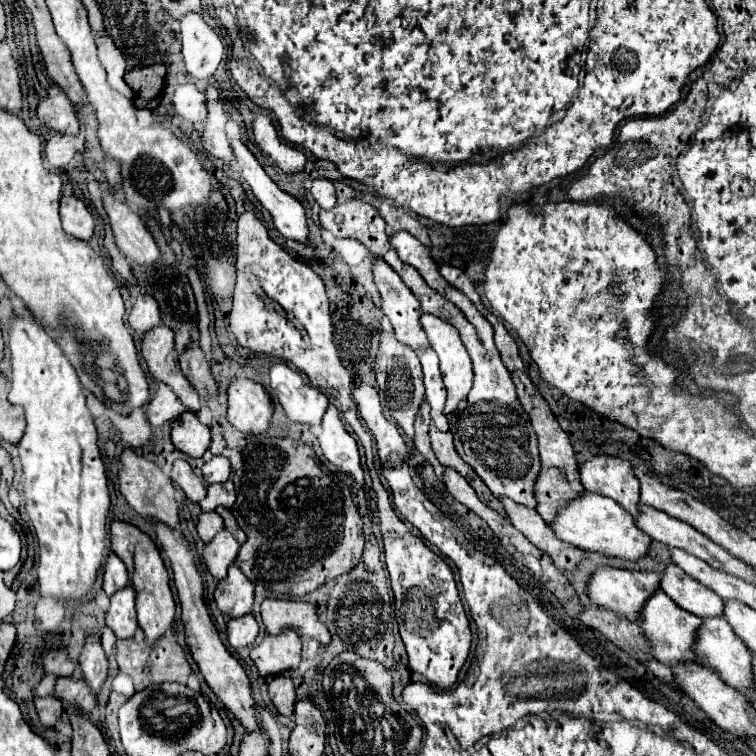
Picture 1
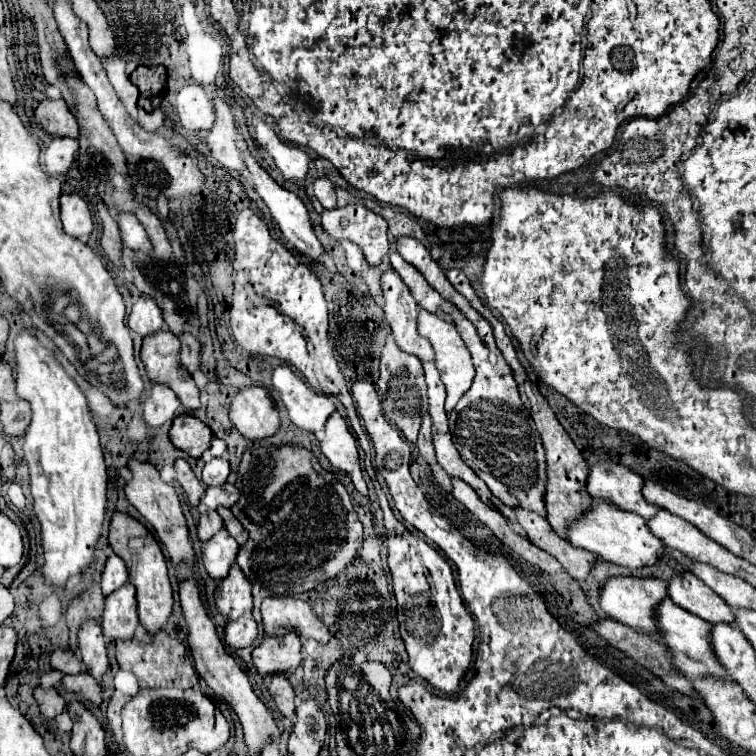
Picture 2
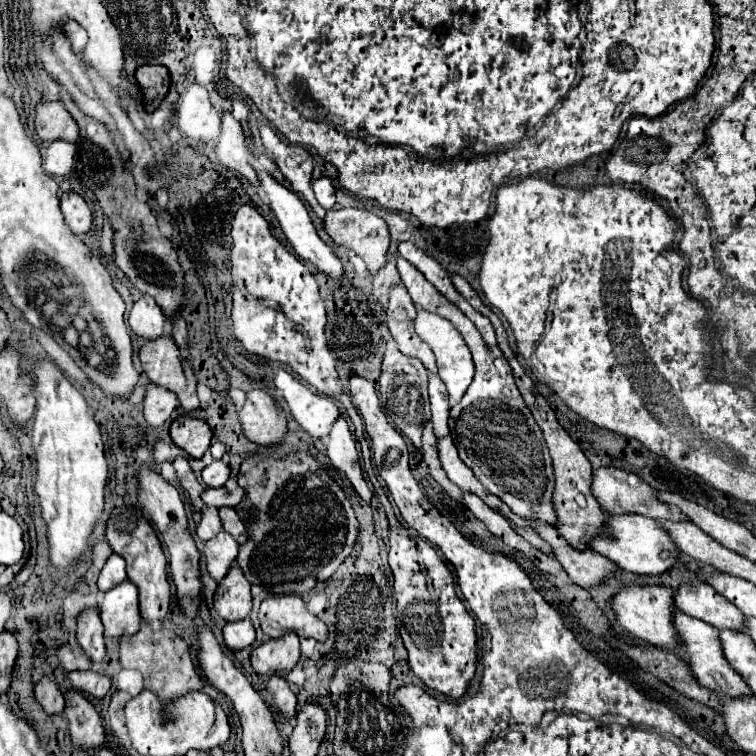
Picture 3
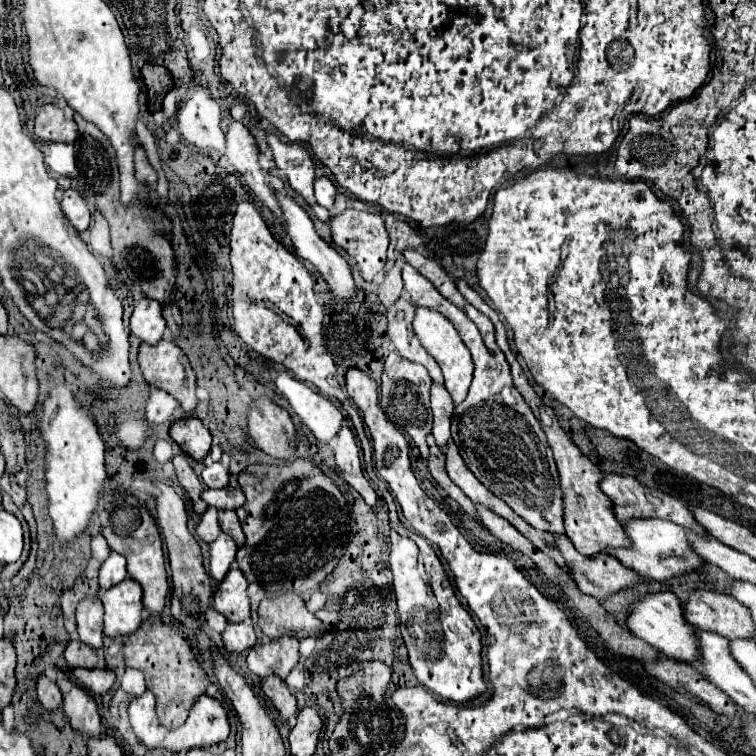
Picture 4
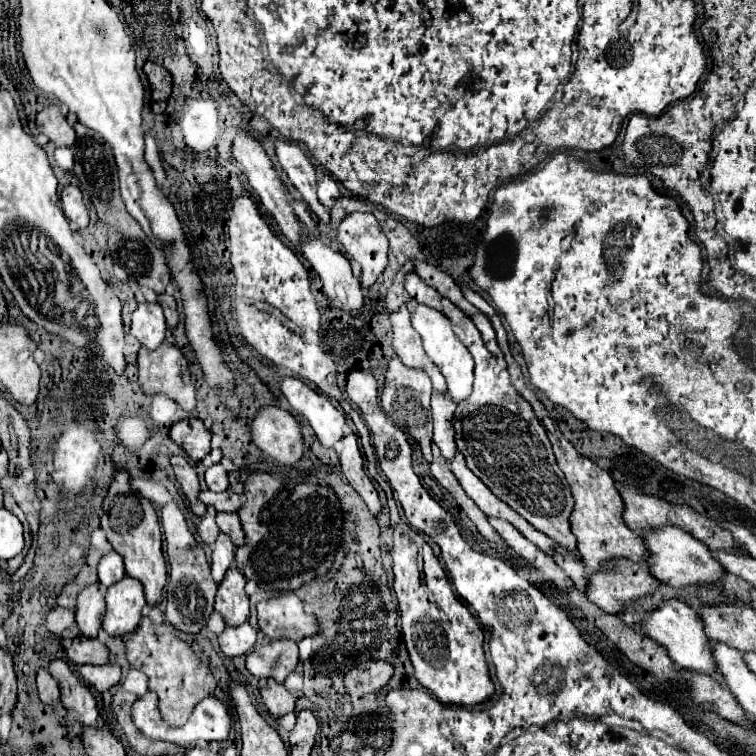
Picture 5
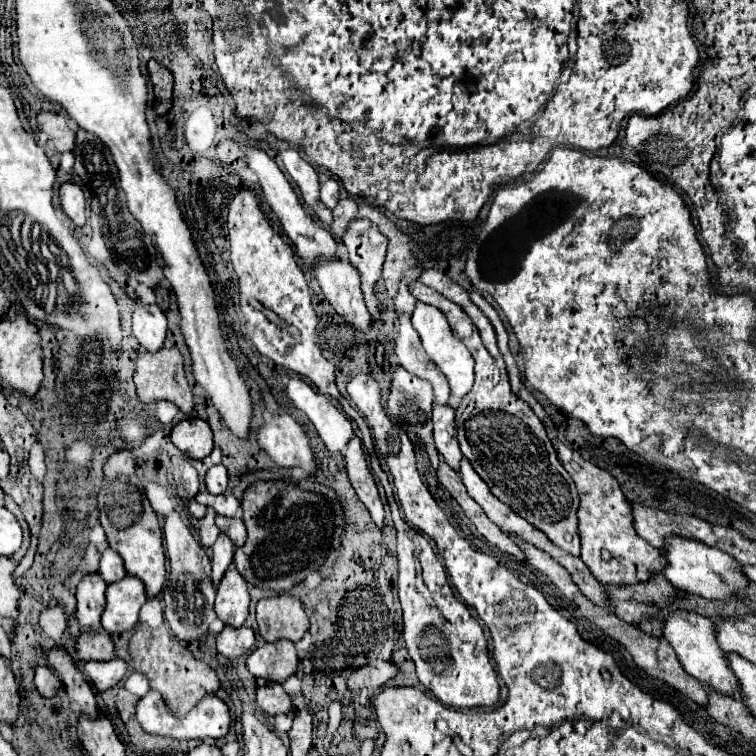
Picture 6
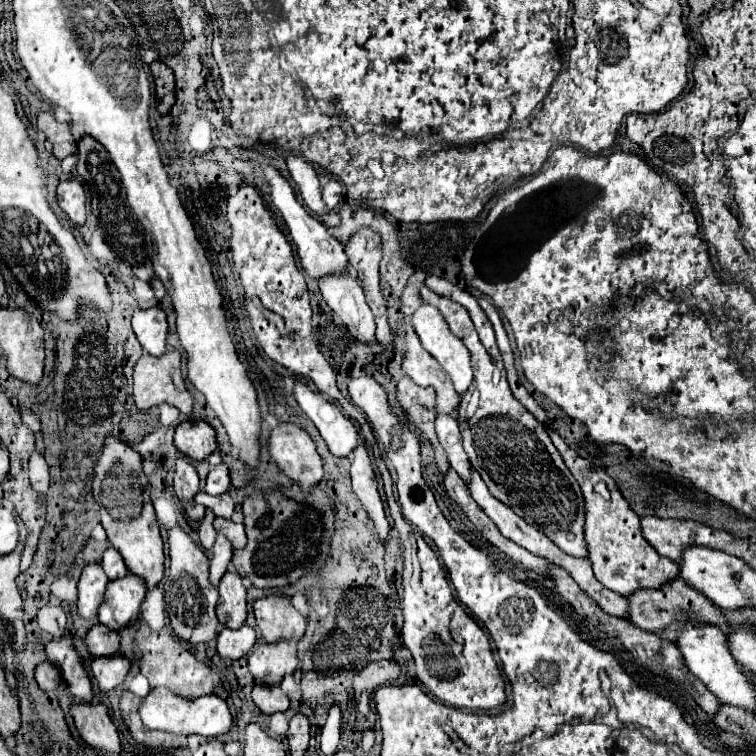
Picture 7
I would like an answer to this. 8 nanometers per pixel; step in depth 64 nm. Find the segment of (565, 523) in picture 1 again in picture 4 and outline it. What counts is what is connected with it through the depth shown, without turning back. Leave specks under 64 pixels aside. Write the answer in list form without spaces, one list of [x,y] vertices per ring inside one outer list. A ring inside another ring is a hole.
[[[630,520],[624,526],[624,530],[630,536],[632,546],[608,550],[608,552],[614,554],[624,566],[642,574],[644,578],[664,582],[676,576],[698,572],[706,564],[704,560],[700,560],[700,556],[696,556],[696,552],[692,552],[692,548],[688,548],[686,530],[670,520]]]

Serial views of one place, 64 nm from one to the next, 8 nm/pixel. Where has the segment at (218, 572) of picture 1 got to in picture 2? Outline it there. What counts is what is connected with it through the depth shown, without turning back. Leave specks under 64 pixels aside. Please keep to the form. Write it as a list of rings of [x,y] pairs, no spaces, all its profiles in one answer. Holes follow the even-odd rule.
[[[220,530],[216,536],[202,544],[202,560],[210,578],[220,582],[228,574],[236,560],[238,548],[238,542],[226,530]]]

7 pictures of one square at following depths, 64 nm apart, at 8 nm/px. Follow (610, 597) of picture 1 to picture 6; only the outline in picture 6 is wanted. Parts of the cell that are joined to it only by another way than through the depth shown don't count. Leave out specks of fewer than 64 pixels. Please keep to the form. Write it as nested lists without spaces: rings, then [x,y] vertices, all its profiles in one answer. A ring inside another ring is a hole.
[[[676,610],[672,612],[664,622],[664,638],[670,642],[670,646],[676,650],[680,664],[684,670],[704,682],[706,686],[714,688],[720,694],[728,694],[732,698],[740,696],[740,686],[736,676],[732,676],[732,670],[728,668],[728,662],[724,660],[724,650],[716,642],[716,624],[710,618],[698,616],[694,612]]]

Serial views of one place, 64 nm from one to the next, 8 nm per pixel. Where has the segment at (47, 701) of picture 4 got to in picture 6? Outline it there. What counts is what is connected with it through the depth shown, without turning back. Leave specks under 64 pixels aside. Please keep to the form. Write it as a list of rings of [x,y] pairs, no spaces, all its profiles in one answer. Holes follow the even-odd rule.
[[[48,666],[36,668],[36,688],[44,698],[56,696],[56,690],[60,688],[60,680],[50,672]]]

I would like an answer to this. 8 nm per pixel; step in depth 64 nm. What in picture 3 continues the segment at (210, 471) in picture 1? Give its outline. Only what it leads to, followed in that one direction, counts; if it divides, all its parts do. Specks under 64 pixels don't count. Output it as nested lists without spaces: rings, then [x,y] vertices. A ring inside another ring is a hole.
[[[214,460],[210,466],[202,470],[202,480],[208,488],[220,488],[230,476],[230,468],[222,460]]]

